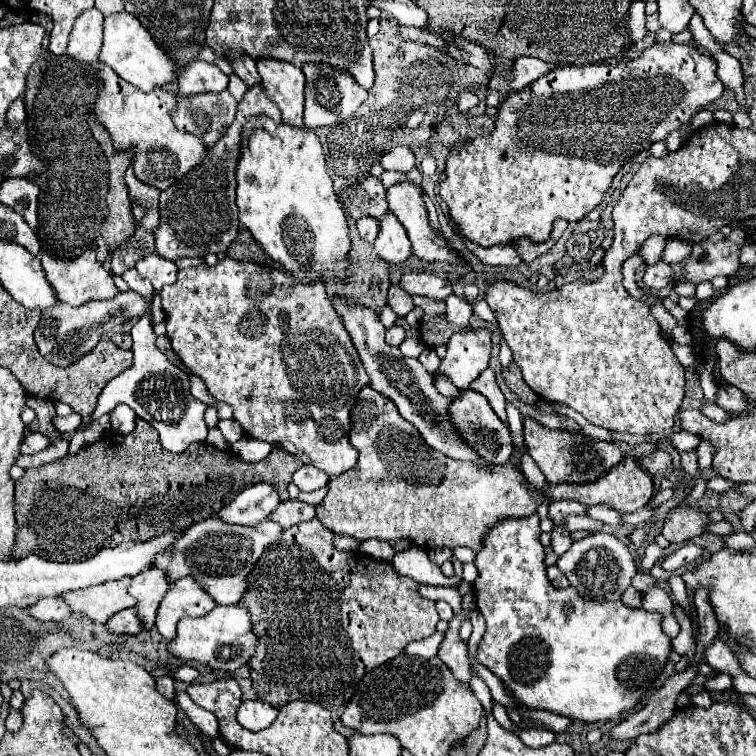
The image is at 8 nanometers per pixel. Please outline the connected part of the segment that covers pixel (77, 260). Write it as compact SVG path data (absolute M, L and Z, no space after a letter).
M41 243L41 265L43 265L45 277L47 277L49 285L53 287L57 299L63 301L63 303L69 303L73 307L83 305L87 301L93 301L93 299L109 299L109 297L115 297L117 291L119 291L115 287L115 283L113 283L111 273L105 271L101 267L101 263L95 259L95 249L87 249L79 257L73 257L73 259L63 259L63 257L55 257Z

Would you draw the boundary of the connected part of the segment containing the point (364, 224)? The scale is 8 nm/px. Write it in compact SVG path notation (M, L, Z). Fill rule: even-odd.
M361 217L361 219L357 221L357 231L359 231L359 235L361 235L365 241L369 241L369 243L375 241L377 229L379 229L379 221L373 219L373 217Z

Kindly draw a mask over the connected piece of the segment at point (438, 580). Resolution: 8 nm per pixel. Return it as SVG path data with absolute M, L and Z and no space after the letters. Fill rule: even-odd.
M411 547L403 553L395 553L395 557L391 559L391 565L397 573L415 579L417 583L425 583L425 585L451 585L455 587L459 581L449 579L441 573L439 565L435 565L427 553L419 547Z

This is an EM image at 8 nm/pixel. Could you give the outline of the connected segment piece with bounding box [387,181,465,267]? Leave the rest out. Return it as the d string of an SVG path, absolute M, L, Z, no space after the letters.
M403 181L403 183L397 183L397 185L389 187L387 189L387 203L389 203L389 209L401 221L401 225L405 225L405 229L409 233L409 239L413 243L415 257L419 257L421 261L429 261L429 263L439 261L439 263L449 263L449 265L455 265L455 267L465 265L465 261L453 249L447 247L447 239L437 237L435 231L429 227L427 209L425 209L425 203L423 203L423 187L421 185L415 185L411 181Z

